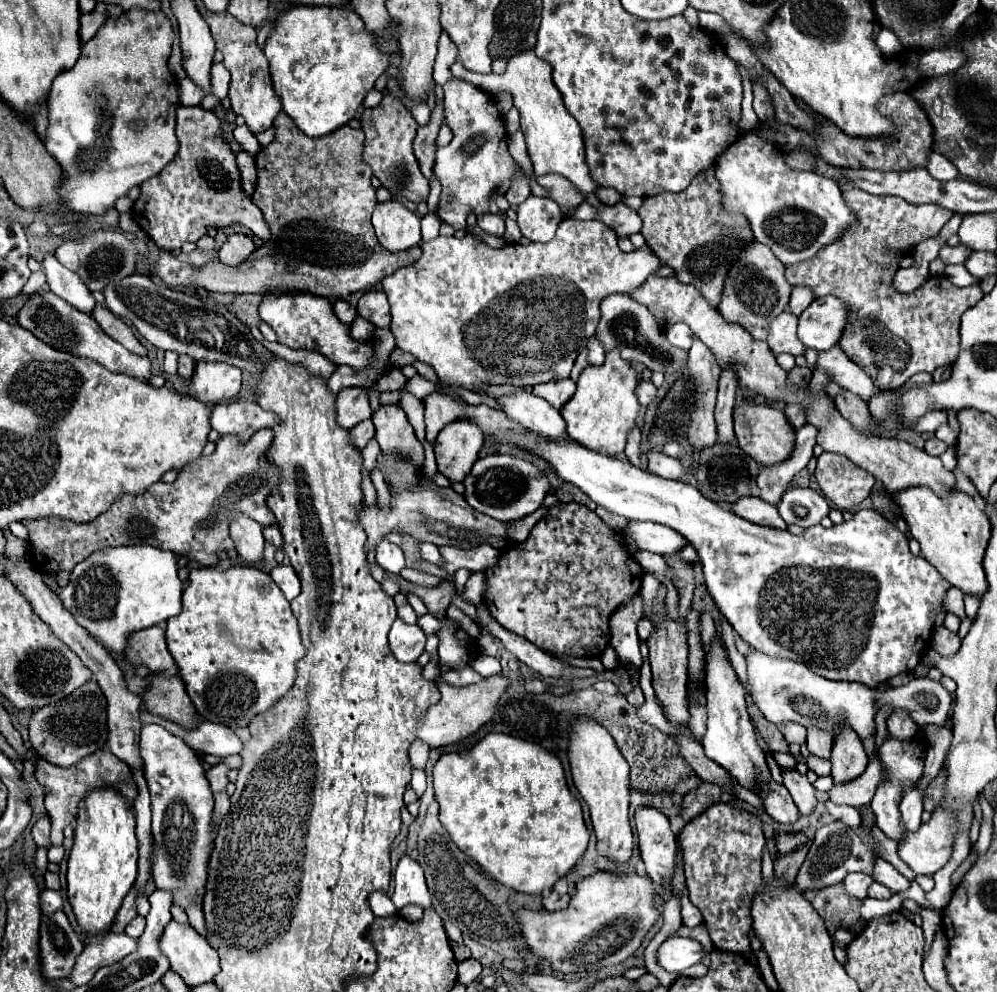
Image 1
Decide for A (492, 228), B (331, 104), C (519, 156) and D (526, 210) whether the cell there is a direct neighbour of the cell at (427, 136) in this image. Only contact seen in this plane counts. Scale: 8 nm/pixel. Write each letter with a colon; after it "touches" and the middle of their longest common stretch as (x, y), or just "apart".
A: apart
B: apart
C: apart
D: apart

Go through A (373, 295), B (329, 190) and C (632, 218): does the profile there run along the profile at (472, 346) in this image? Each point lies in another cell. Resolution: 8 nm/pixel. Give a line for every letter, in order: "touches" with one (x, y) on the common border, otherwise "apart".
A: touches (389, 307)
B: touches (405, 266)
C: touches (609, 226)

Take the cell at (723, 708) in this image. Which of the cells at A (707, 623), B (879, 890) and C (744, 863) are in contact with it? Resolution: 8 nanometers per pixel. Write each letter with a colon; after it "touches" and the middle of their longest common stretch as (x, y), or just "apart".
A: touches (710, 642)
B: apart
C: apart

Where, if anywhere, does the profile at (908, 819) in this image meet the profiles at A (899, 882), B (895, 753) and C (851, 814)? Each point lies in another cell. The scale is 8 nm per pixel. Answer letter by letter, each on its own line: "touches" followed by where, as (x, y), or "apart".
A: apart
B: touches (899, 809)
C: apart

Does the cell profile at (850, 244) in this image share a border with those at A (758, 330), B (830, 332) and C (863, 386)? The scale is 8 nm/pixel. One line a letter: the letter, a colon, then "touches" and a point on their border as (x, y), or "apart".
A: touches (786, 278)
B: touches (846, 311)
C: touches (858, 366)

